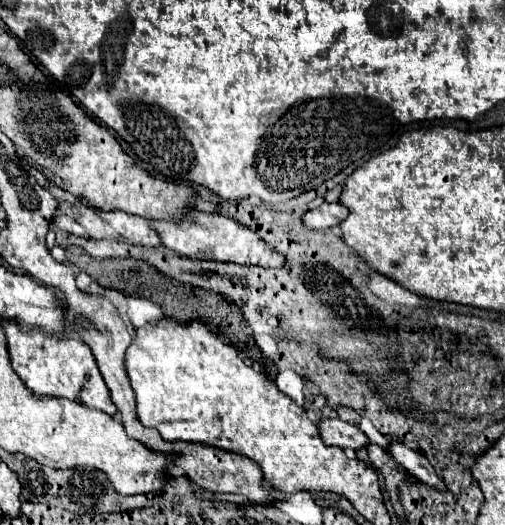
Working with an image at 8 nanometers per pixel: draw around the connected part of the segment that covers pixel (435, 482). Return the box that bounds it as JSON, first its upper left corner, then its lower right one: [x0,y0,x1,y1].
[390,440,446,490]

